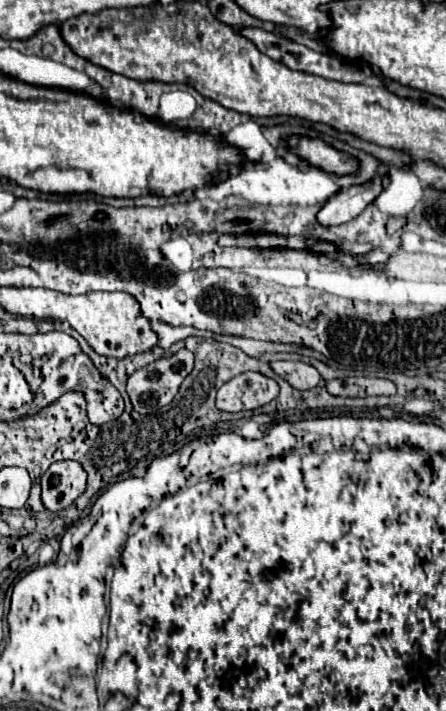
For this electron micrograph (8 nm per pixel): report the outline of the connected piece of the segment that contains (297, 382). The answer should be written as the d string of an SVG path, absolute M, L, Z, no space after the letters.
M271 361L271 369L299 391L317 387L321 379L319 371L303 361Z

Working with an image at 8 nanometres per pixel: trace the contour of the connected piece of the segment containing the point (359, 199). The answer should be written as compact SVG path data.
M375 177L365 185L351 185L349 191L333 195L317 213L317 223L321 227L333 227L357 217L377 195L381 193L381 181Z

